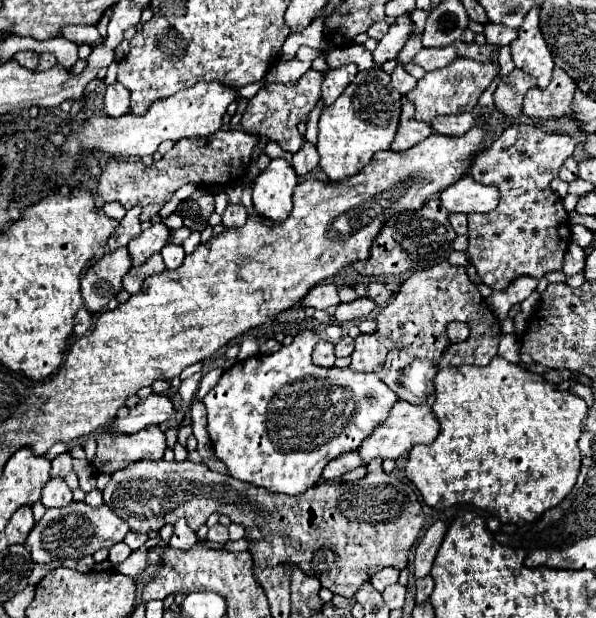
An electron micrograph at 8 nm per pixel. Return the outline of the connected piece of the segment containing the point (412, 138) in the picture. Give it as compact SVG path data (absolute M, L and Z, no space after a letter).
M403 96L403 106L401 106L401 118L399 118L399 128L395 134L395 140L391 144L391 150L395 152L403 152L415 144L419 144L421 140L425 140L429 134L433 134L431 126L427 122L419 122L415 120L415 110L413 104Z

